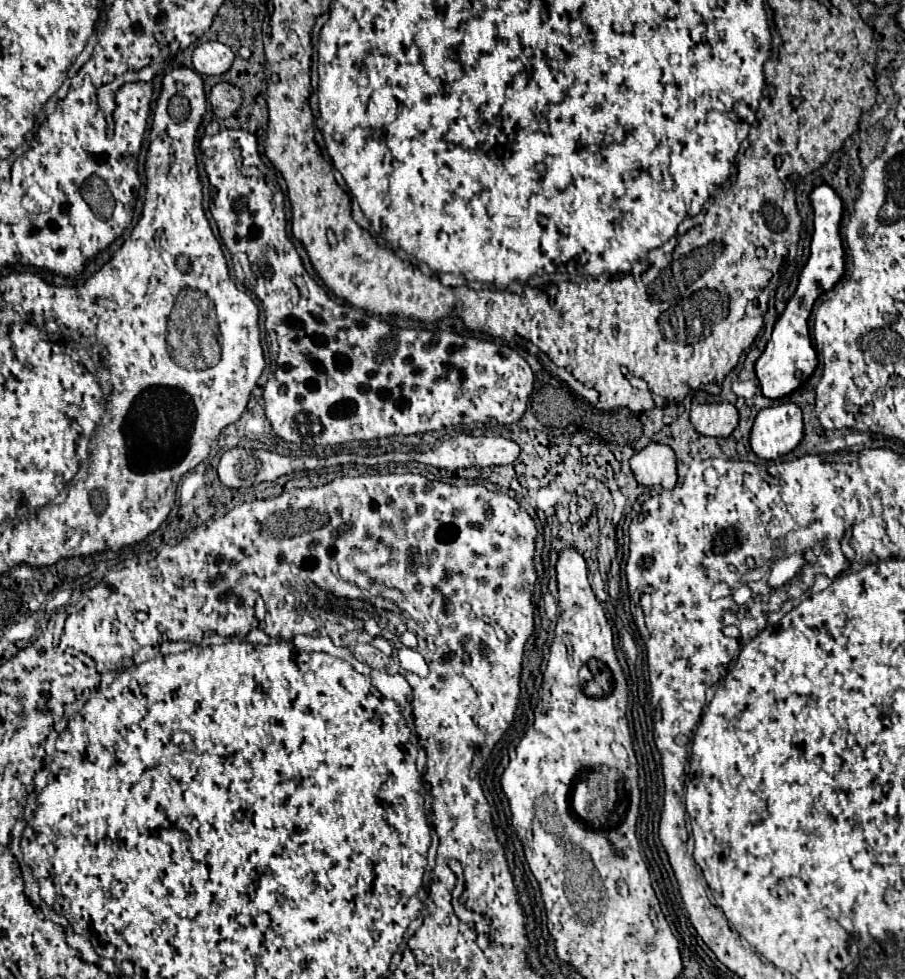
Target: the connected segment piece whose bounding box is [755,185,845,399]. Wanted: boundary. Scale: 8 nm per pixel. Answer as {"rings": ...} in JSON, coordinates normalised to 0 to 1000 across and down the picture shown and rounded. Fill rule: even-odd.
{"rings":[[[907,189],[896,195],[896,209],[901,216],[901,226],[898,226],[901,238],[896,246],[896,263],[883,281],[883,291],[878,301],[872,305],[865,322],[856,330],[854,342],[843,363],[834,371],[834,381],[839,387],[841,399],[850,408],[863,408],[867,403],[874,403],[898,383],[903,375],[903,361],[896,350],[892,324],[896,322],[898,309],[905,305],[905,301],[920,295],[934,281],[934,254],[929,246],[929,224],[931,224],[934,209],[916,189]]]}

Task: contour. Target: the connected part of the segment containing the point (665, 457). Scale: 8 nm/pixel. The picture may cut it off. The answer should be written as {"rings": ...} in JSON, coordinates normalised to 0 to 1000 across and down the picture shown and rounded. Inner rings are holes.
{"rings":[[[719,453],[697,467],[702,489],[715,497],[744,499],[748,493],[748,473],[741,457]]]}

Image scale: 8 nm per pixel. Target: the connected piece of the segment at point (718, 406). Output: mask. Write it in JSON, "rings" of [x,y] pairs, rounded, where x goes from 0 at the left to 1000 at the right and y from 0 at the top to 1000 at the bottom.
{"rings":[[[766,412],[766,436],[781,446],[806,446],[817,434],[817,420],[808,412]]]}

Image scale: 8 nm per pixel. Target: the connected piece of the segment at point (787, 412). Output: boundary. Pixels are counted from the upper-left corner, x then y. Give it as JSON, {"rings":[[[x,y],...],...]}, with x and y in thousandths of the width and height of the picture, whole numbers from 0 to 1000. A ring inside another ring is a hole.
{"rings":[[[863,412],[841,418],[830,438],[830,459],[841,469],[861,469],[874,463],[887,448],[885,418],[876,412]]]}

